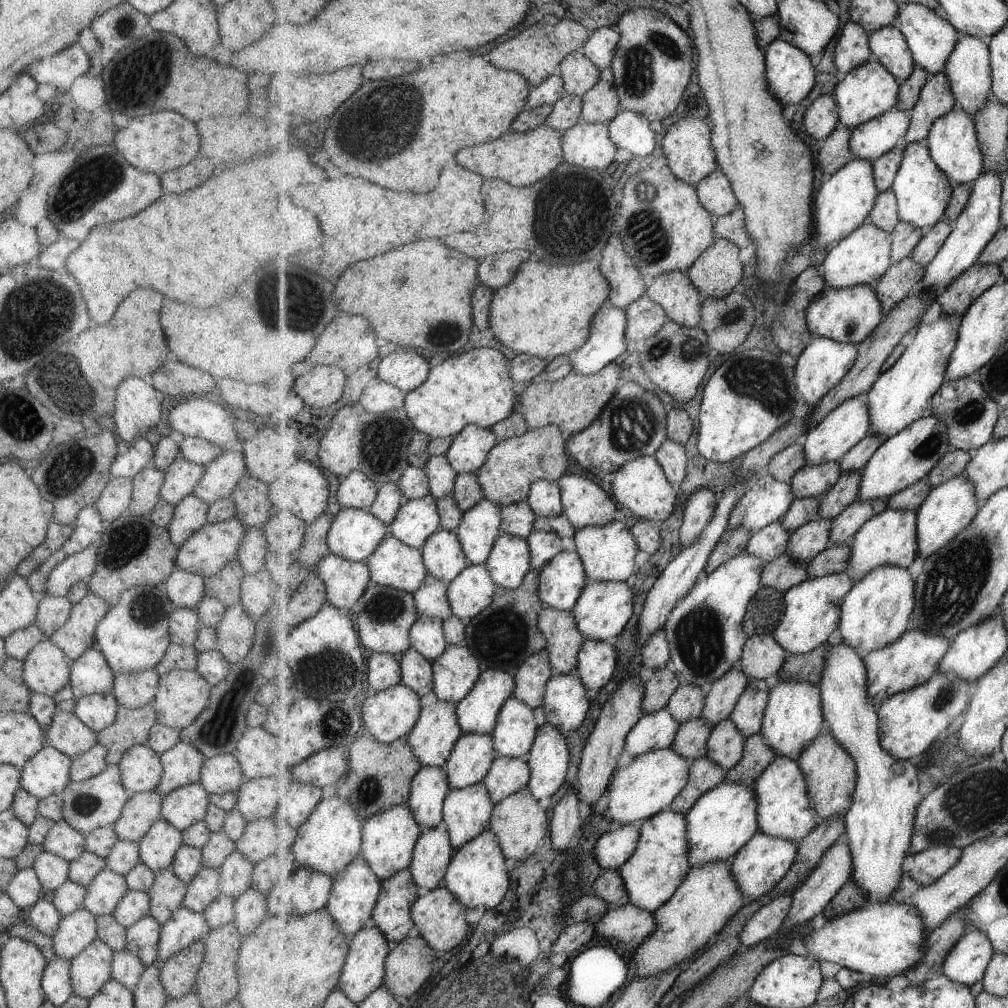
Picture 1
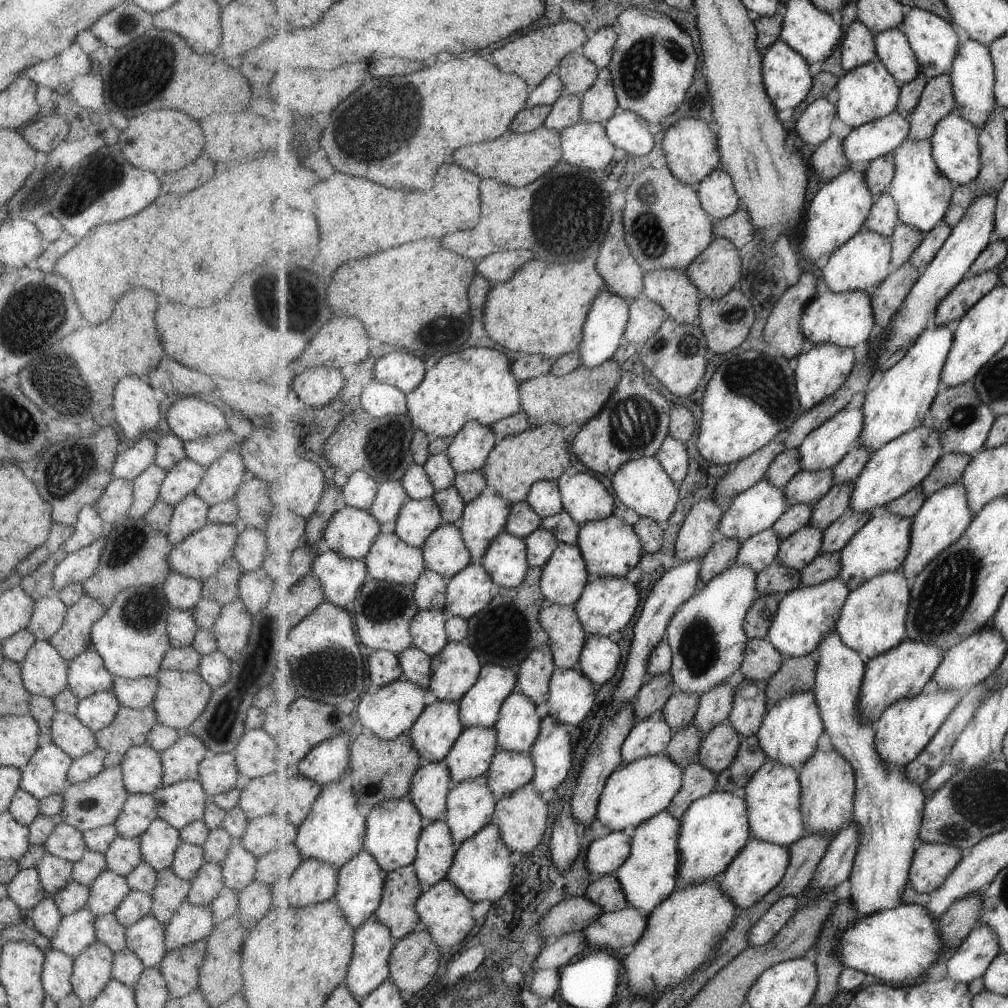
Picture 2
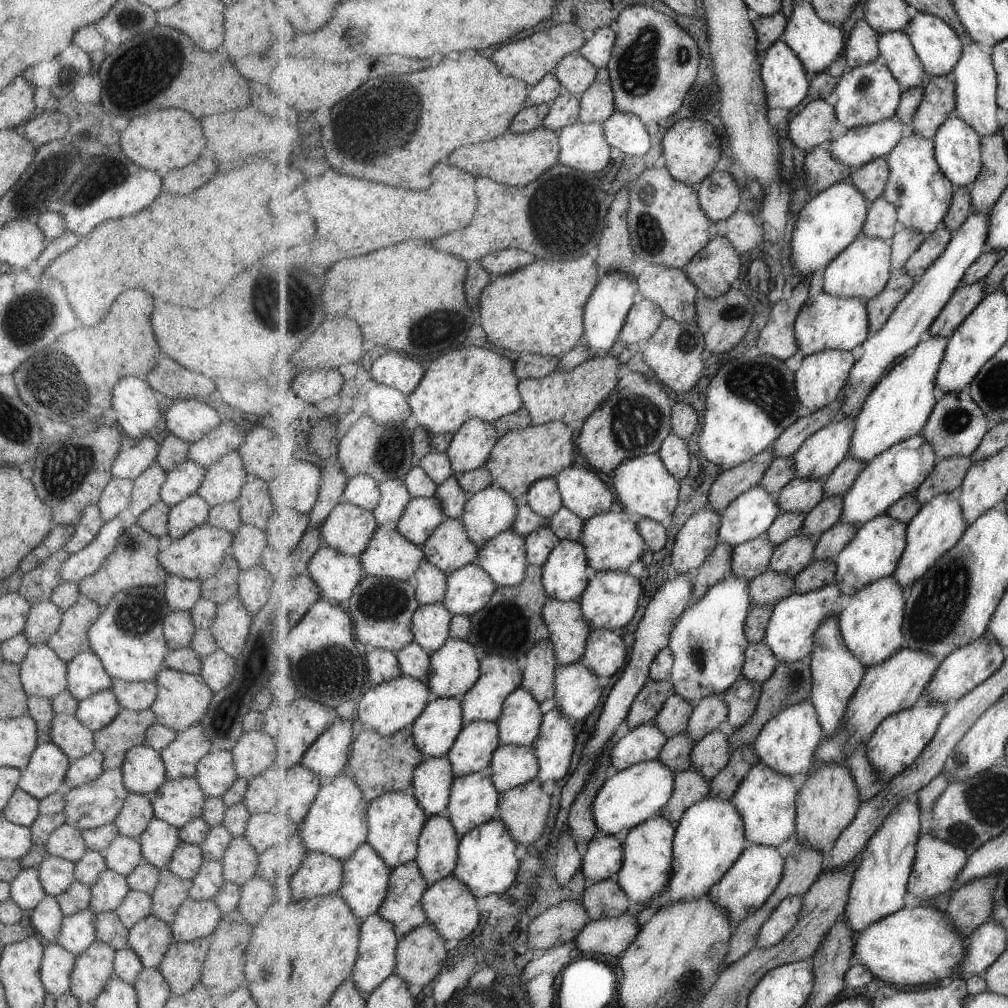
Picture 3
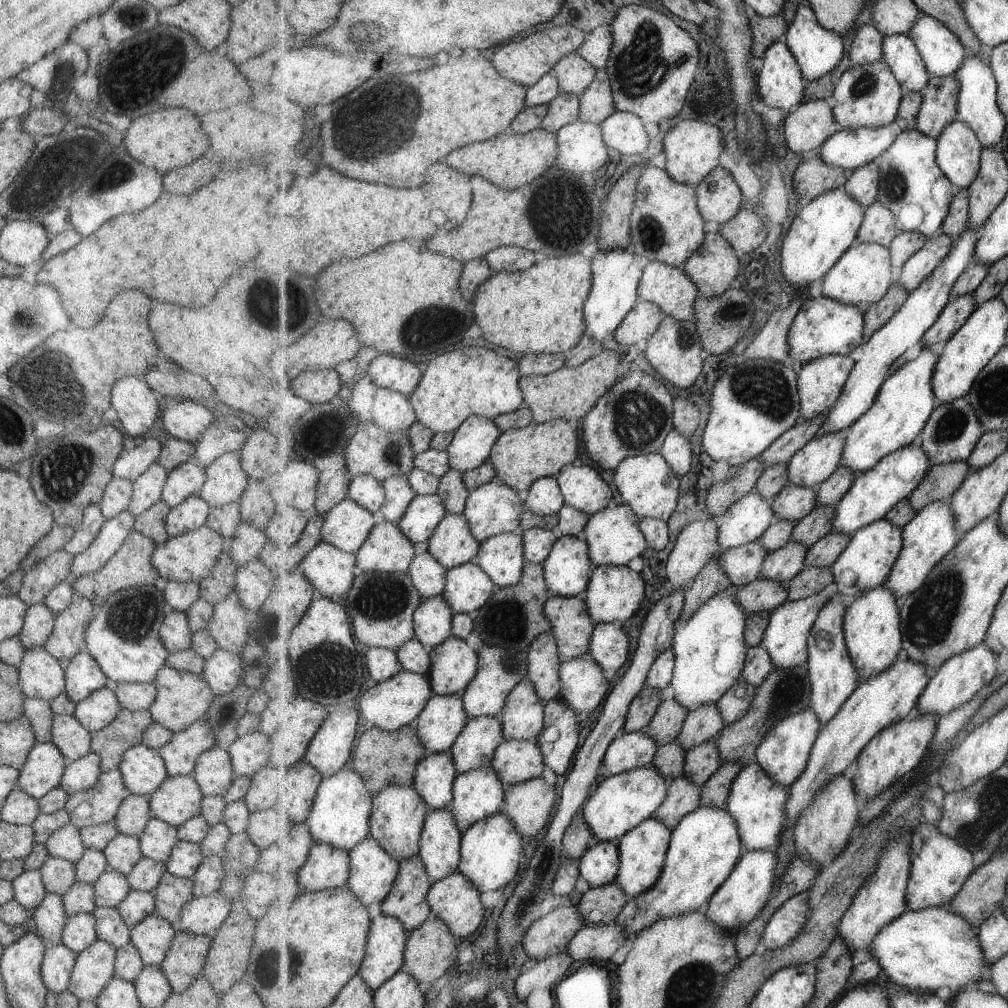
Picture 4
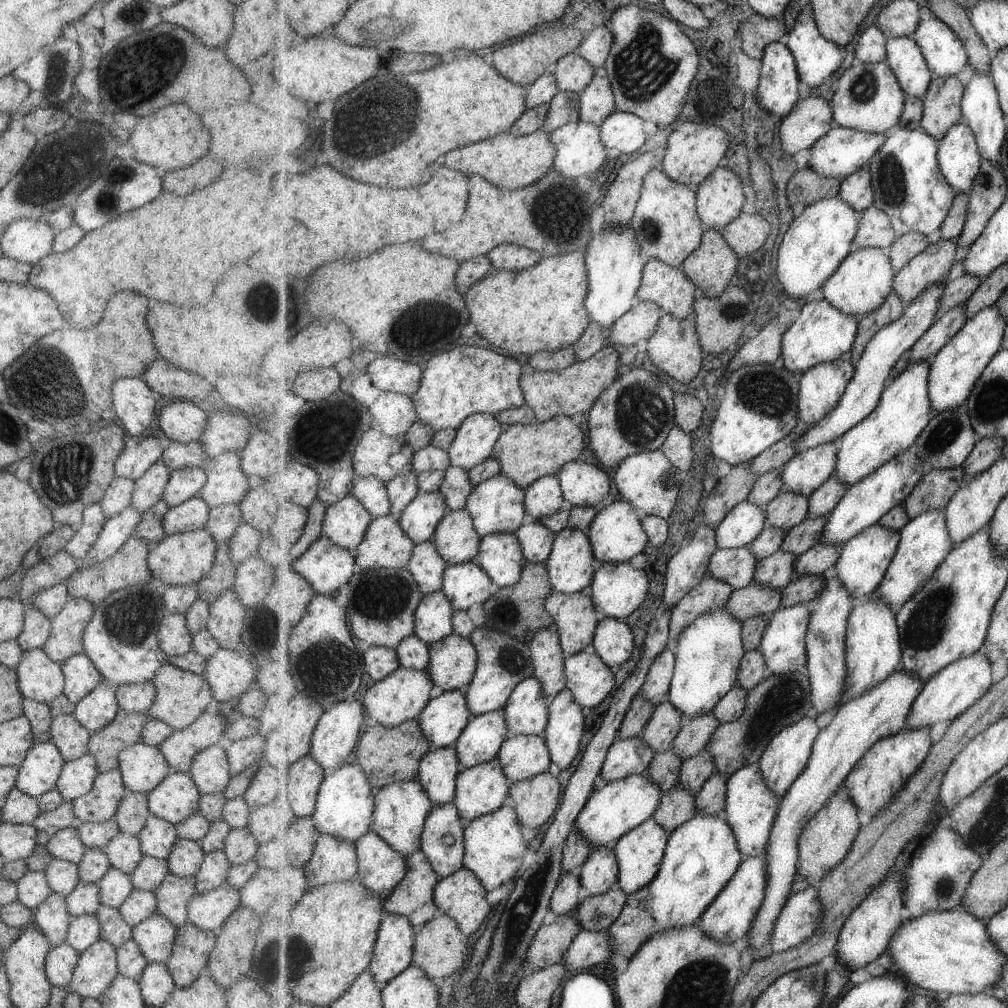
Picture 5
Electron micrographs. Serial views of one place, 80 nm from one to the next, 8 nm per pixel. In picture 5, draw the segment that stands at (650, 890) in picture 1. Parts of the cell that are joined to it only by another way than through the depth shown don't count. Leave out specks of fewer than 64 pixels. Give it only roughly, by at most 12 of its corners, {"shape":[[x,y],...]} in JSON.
{"shape":[[651,817],[613,848],[628,895],[655,880],[666,829]]}

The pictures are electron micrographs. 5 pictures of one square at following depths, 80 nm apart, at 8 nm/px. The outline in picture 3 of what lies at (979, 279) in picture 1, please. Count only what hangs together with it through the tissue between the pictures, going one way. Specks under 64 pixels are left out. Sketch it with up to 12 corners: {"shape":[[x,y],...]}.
{"shape":[[984,281],[963,285],[930,334],[950,339],[987,296]]}

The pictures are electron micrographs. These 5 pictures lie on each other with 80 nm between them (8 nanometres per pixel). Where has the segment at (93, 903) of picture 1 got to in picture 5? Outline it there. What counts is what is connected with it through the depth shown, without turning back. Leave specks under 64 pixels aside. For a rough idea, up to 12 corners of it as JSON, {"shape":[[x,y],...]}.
{"shape":[[110,866],[98,880],[100,904],[117,909],[134,886]]}

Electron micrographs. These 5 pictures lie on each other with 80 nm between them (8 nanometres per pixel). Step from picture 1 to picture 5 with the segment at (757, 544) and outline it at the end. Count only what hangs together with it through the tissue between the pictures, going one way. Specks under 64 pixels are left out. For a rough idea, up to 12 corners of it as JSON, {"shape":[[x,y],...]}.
{"shape":[[749,547],[718,549],[707,574],[751,585],[760,560]]}

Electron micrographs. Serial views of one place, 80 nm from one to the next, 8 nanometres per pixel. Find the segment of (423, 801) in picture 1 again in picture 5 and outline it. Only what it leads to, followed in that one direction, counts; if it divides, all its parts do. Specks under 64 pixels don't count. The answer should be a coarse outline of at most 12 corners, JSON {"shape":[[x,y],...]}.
{"shape":[[455,746],[431,748],[418,778],[435,804],[453,803],[465,769]]}

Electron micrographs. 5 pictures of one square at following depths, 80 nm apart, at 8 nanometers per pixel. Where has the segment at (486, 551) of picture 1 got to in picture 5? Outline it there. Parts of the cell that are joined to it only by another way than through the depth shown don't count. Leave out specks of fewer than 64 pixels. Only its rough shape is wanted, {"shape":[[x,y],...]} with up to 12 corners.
{"shape":[[501,472],[474,486],[465,509],[482,537],[530,520],[526,490]]}

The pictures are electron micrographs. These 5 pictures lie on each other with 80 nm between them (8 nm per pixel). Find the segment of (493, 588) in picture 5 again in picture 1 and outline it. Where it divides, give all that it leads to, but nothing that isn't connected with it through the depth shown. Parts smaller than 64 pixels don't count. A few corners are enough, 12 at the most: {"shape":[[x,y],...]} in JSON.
{"shape":[[485,564],[448,585],[452,614],[474,619],[498,587]]}

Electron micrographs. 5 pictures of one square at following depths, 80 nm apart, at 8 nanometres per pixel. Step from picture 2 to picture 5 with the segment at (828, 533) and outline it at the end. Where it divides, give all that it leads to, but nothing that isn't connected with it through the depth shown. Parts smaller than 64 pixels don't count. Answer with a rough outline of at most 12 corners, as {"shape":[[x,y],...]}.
{"shape":[[824,541],[798,556],[794,580],[823,577],[843,545]]}

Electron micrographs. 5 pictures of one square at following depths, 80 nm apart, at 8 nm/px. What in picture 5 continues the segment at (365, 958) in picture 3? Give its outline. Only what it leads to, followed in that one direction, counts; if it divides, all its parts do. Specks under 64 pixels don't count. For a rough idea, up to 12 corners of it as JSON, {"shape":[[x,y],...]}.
{"shape":[[384,913],[368,968],[381,985],[414,964],[418,930]]}

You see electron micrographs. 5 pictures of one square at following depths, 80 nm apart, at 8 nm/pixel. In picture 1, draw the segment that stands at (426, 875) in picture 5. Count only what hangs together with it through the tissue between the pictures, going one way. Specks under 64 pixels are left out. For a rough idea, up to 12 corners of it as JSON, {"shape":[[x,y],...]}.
{"shape":[[410,868],[382,881],[372,923],[399,944],[416,932]]}

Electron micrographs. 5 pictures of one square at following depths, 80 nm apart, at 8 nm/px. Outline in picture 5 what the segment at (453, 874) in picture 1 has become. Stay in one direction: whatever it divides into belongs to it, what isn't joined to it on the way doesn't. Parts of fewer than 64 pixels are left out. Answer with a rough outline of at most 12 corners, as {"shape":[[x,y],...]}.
{"shape":[[511,803],[465,825],[464,866],[488,891],[529,848]]}

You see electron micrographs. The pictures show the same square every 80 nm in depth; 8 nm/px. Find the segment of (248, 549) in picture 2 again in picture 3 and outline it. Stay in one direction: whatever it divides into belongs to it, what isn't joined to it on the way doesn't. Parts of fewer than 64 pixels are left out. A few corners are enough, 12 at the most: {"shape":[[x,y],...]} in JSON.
{"shape":[[240,523],[228,552],[240,570],[259,564],[264,531]]}

